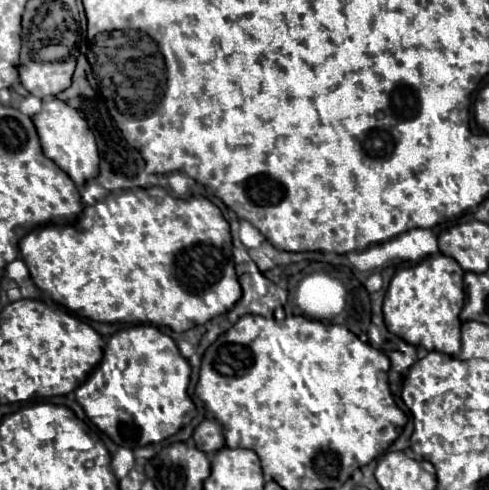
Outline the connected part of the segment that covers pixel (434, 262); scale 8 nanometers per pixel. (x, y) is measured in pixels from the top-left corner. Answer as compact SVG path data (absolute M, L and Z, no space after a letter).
M443 253L429 255L411 267L399 269L389 283L383 301L387 329L409 345L421 345L427 351L457 355L461 351L459 313L465 301L463 273L465 271L459 267L459 263Z

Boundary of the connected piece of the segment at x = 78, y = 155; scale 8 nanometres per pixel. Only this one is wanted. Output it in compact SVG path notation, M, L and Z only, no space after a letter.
M57 97L43 99L43 109L33 117L33 123L37 127L43 153L51 157L79 187L99 175L99 149L95 135L91 133L87 121L67 103L59 101Z

